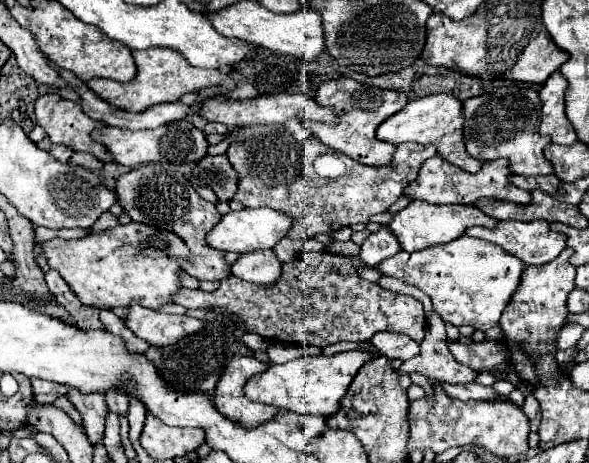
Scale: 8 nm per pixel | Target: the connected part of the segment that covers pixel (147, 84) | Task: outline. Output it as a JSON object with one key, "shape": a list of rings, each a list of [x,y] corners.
{"shape":[[[150,47],[146,51],[134,51],[132,55],[134,55],[136,67],[138,67],[138,73],[132,81],[118,83],[118,81],[92,79],[90,83],[86,83],[98,97],[102,97],[104,101],[108,101],[114,107],[120,107],[120,109],[126,109],[126,111],[144,111],[144,109],[152,107],[152,105],[158,105],[158,103],[178,101],[184,93],[192,93],[192,91],[198,91],[198,89],[210,87],[210,85],[222,85],[226,89],[234,89],[234,81],[228,75],[220,73],[218,69],[192,67],[174,49]]]}

